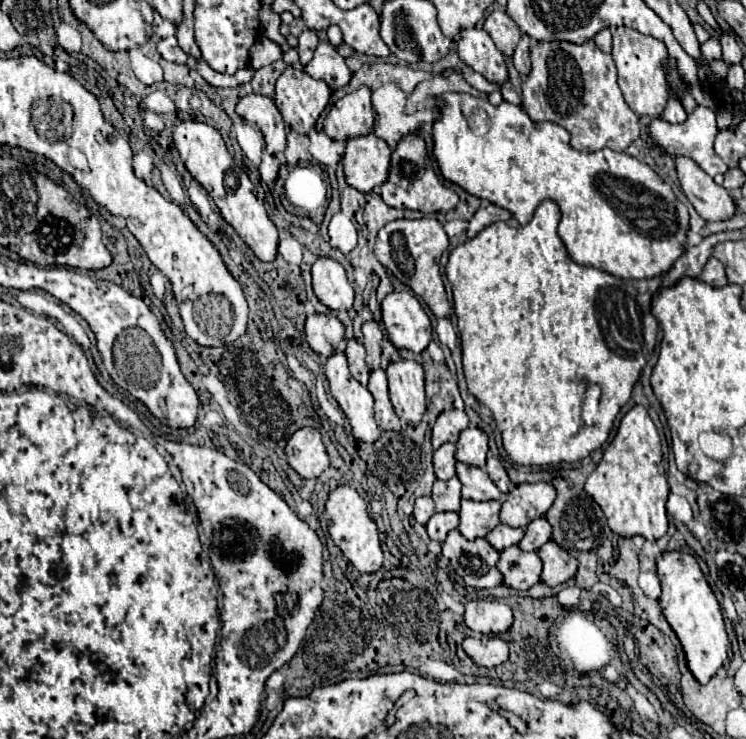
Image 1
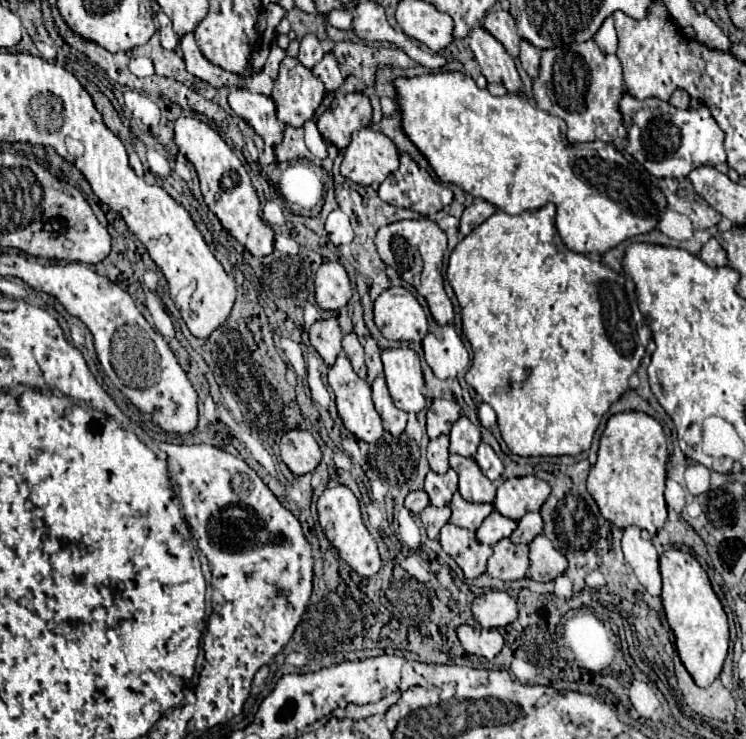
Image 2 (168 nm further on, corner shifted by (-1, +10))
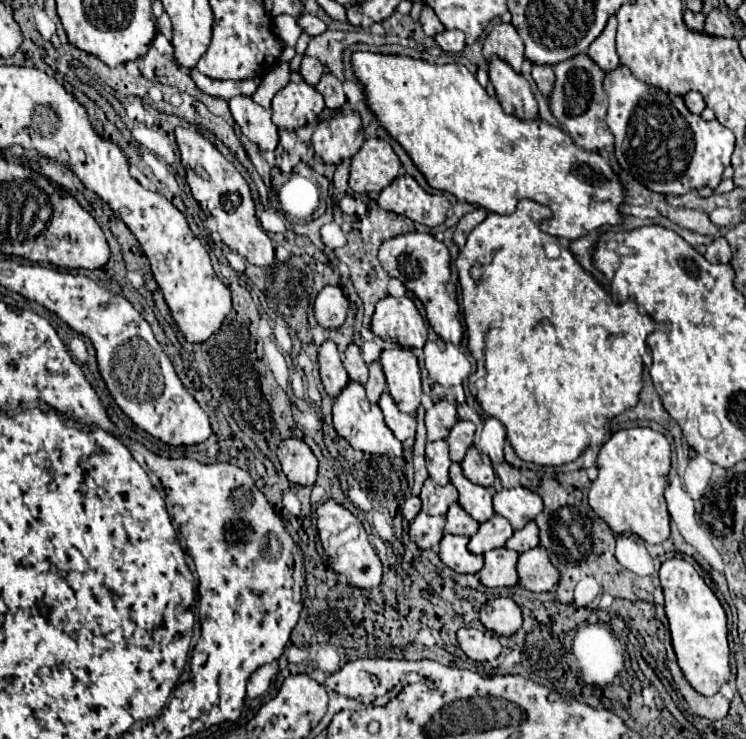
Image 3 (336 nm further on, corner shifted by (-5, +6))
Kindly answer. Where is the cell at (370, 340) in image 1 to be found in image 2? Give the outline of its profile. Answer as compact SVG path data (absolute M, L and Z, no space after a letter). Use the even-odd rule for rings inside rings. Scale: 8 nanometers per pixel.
M366 338L366 344L364 344L364 352L366 352L366 368L368 368L368 378L366 382L372 384L376 376L382 374L382 360L380 360L380 348L376 344L374 338Z

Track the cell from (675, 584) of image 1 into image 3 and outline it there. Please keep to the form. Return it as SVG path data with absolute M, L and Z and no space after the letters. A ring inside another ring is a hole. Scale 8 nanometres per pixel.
M672 558L660 566L660 584L666 598L666 616L670 624L672 646L678 658L678 666L692 684L692 688L704 696L712 696L730 678L730 648L726 612L716 594L706 586L704 578L684 558Z

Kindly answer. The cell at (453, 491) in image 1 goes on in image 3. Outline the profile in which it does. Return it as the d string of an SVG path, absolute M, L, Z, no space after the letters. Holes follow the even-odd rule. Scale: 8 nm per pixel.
M428 478L422 486L420 500L422 500L422 510L426 514L432 514L432 516L434 514L446 514L450 504L454 504L458 500L458 490L454 484L440 486L432 478Z

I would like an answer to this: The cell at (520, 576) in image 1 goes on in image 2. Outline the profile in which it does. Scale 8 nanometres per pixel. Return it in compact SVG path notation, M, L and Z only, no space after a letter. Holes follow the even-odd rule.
M502 538L488 558L486 574L500 580L520 580L528 572L528 546L512 544L508 538Z

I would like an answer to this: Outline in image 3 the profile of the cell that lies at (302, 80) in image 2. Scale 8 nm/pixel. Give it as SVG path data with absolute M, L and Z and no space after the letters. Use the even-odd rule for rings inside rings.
M292 72L290 82L272 100L272 120L280 130L296 130L316 122L322 110L322 94L310 86L300 72Z

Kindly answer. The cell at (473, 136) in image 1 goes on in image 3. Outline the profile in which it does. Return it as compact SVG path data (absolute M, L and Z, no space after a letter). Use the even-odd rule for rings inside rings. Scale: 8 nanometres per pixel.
M354 52L352 68L364 84L370 110L388 134L408 152L432 188L450 192L460 202L470 202L496 214L512 214L522 198L534 200L554 212L552 220L542 222L542 230L554 238L564 238L566 242L580 240L604 226L620 226L624 222L626 216L622 206L626 204L628 194L608 158L598 152L578 148L562 128L540 118L520 120L506 114L498 98L488 96L464 64L436 66L408 56Z

